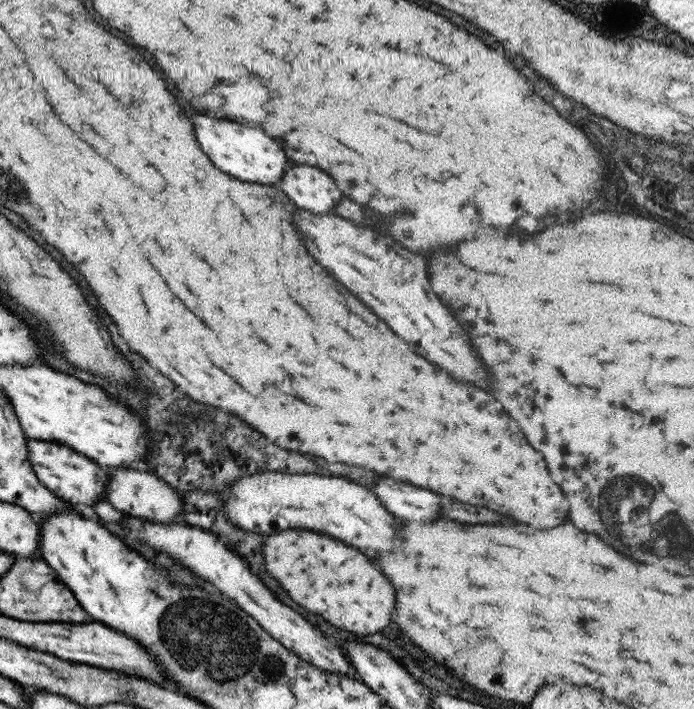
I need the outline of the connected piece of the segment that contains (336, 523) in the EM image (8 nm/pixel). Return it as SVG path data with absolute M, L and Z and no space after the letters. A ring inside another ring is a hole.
M260 472L243 476L233 483L227 481L223 492L219 493L223 498L223 514L225 518L243 532L255 532L255 534L275 534L287 528L303 528L313 530L331 538L337 538L353 548L361 550L387 550L391 542L397 538L399 528L397 522L383 510L379 500L365 490L363 486L349 482L345 478L335 476L317 476L317 474L277 474L277 472Z

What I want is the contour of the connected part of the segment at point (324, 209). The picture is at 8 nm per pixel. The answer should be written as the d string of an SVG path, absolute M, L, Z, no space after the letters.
M289 166L277 188L295 204L296 208L303 208L315 214L334 212L341 194L331 182L331 178L311 166Z

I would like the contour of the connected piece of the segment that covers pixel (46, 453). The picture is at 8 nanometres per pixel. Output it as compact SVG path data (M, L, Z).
M26 439L26 442L27 458L35 476L55 496L87 511L92 510L93 503L97 499L105 500L103 491L107 489L108 469L98 466L91 459L65 445L35 439Z

